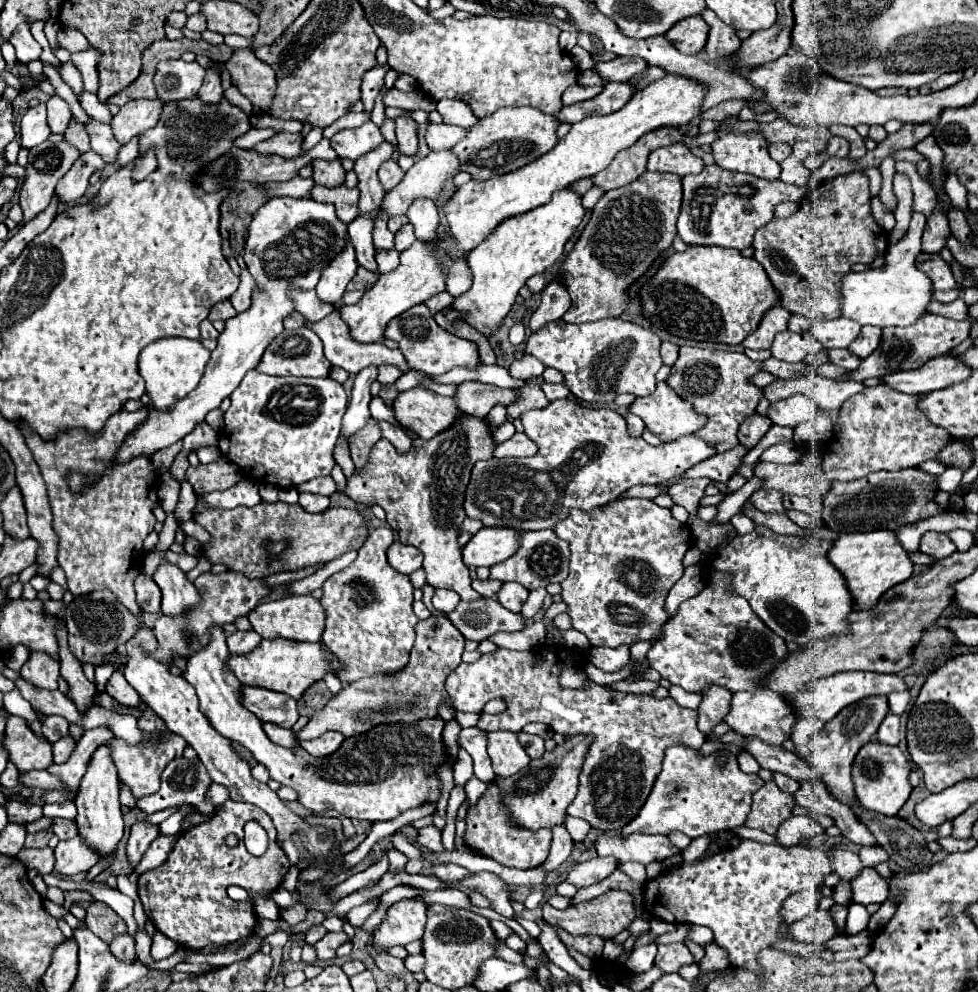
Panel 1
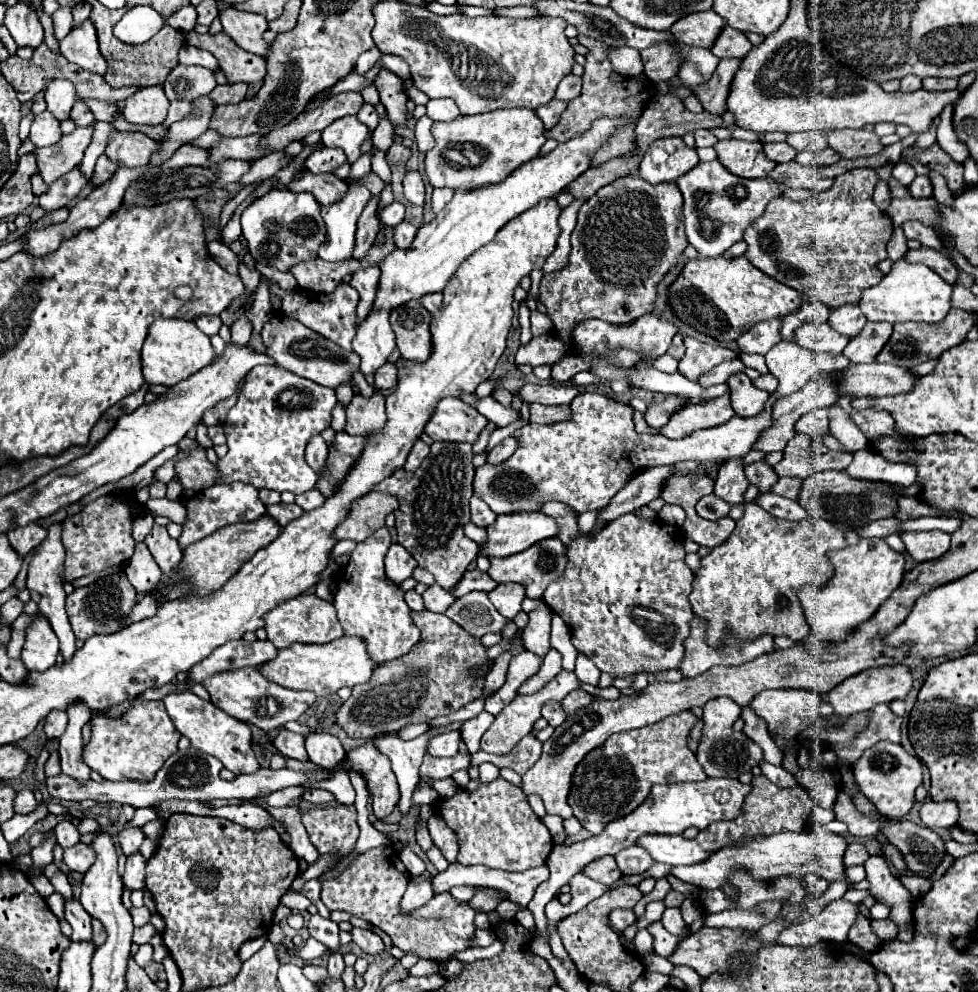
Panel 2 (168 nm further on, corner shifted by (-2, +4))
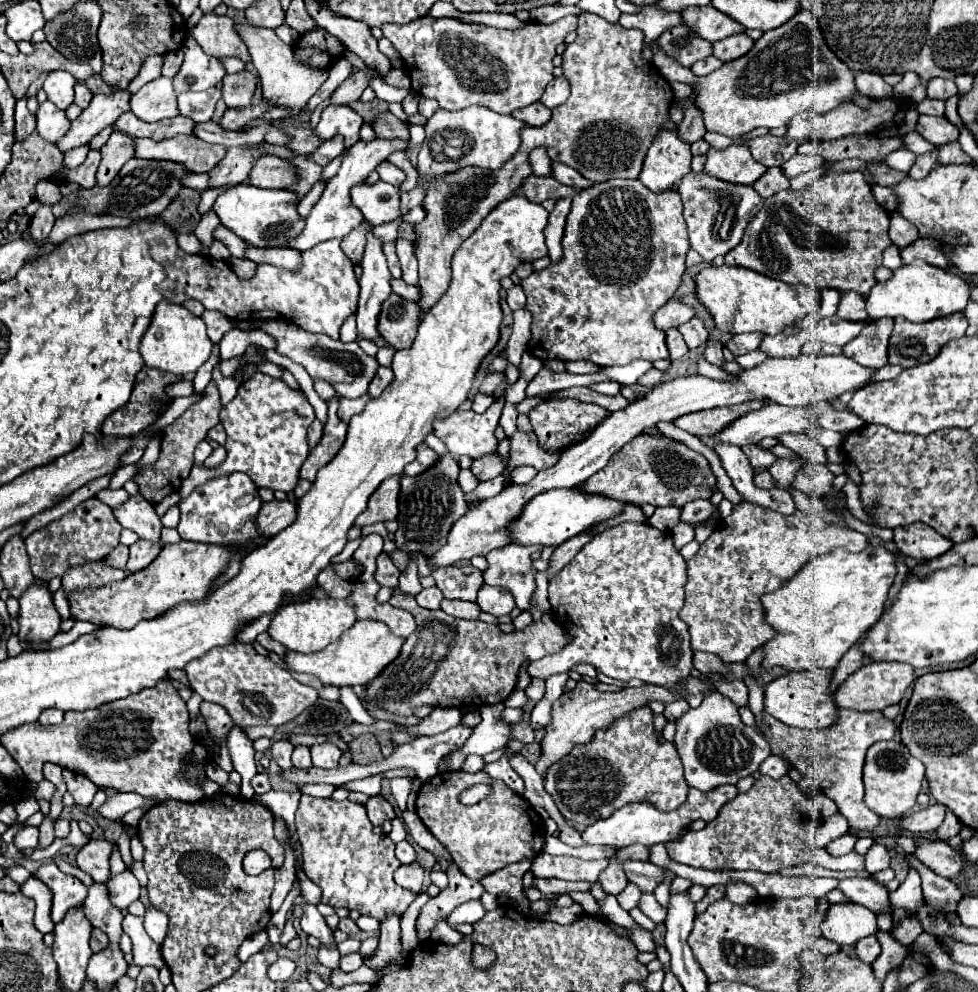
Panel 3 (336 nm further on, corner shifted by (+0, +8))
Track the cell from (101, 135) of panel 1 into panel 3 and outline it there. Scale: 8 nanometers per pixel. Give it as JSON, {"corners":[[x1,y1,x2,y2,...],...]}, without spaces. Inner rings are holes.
{"corners":[[176,135,172,139,154,141,150,137,134,139,136,159,166,159,188,165,194,173,206,173,216,167,216,163,226,155,224,145,206,143,192,135]]}

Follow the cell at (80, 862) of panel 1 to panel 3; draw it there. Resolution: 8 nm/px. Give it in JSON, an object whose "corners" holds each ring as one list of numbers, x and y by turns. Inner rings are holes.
{"corners":[[90,841,88,845,84,845,78,855,76,855,76,863,78,867,88,873,94,881,102,883,110,879,110,865,108,865,108,857,112,851,112,843,110,841]]}

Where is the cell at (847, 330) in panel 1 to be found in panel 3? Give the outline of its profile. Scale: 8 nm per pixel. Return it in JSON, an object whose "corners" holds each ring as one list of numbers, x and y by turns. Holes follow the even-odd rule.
{"corners":[[846,293,842,295,840,303,838,303,838,317,846,319,846,321,866,321,868,313,864,309,864,297,858,293]]}

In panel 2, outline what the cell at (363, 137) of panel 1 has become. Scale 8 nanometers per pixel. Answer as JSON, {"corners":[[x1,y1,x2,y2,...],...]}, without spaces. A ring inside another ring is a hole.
{"corners":[[356,115,342,117,328,125,322,131,322,143,326,147,344,149,348,163,354,163,360,157,360,145,370,137,368,127,356,119]]}

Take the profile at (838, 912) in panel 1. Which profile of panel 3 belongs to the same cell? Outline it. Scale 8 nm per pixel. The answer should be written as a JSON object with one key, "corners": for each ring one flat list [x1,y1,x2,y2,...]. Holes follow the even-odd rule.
{"corners":[[868,935,864,939,860,939,856,943,856,953,858,953,858,959,862,959,864,963,874,963,874,959,878,957,880,953,880,943,874,935]]}

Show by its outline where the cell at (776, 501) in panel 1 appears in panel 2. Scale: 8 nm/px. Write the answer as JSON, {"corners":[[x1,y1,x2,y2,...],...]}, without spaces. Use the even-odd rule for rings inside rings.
{"corners":[[756,461,756,463,746,465,746,477,752,485,758,487,760,493,768,493,770,487,778,481,778,475,772,469,772,465,768,465,764,461]]}

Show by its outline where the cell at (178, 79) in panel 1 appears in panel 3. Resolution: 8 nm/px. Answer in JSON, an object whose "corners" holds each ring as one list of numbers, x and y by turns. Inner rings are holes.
{"corners":[[186,35,182,45,184,63,174,77,174,89,178,93,184,91,206,91,222,81,226,75,222,63,216,57,210,57,202,51,192,35]]}

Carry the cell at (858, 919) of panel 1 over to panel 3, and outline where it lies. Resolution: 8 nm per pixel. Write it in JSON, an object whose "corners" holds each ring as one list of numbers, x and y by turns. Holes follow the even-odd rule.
{"corners":[[910,869,906,881,894,893,890,893,890,903,892,903,890,905,892,909,904,909,904,911,910,911,910,913,926,905,924,897,922,897,918,871]]}

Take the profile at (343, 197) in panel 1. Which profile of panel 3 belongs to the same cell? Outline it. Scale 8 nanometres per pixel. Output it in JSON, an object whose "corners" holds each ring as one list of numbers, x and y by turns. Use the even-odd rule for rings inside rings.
{"corners":[[268,155,256,161,256,169,252,169,250,183,256,187,270,187,270,189,286,189,298,183,296,167,280,157]]}

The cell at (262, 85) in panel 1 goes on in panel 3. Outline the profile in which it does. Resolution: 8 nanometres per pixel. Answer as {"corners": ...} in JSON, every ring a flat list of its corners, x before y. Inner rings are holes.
{"corners":[[206,13,198,25,192,29,192,37,204,49,204,53,224,59,224,57,238,57,244,63,250,63,252,57,246,45,238,39,234,31,234,21,230,17,218,17,214,13]]}

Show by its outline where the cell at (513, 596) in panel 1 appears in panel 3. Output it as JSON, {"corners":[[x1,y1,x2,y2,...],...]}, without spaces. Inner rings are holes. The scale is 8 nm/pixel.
{"corners":[[484,585,478,593,478,599,476,603,490,615,496,615,496,617,502,617,502,615,508,615,516,603,514,603,514,597,508,589,502,589,502,587,490,587,490,585]]}

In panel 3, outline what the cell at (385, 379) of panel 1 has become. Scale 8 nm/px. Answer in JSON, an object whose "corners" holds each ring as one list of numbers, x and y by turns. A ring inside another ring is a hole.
{"corners":[[378,367,378,371,376,371,376,375,374,375,374,379,372,379,372,383,370,383,370,389,368,389,368,393,372,395,372,397,380,397,380,393,392,383,392,379,394,379,394,373,392,373,392,369,390,367]]}

